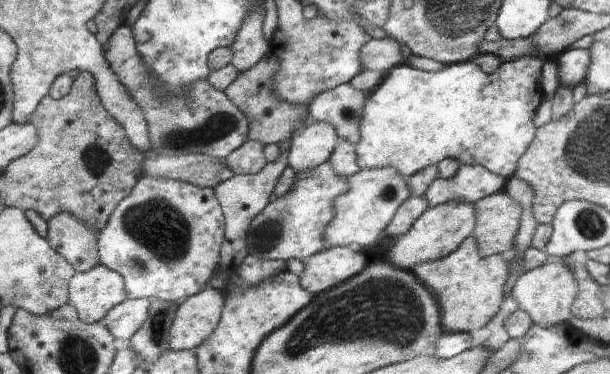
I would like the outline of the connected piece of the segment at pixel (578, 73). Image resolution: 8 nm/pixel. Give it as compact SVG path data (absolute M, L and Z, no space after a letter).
M589 49L565 50L559 57L559 78L563 86L575 87L583 82L590 65Z

